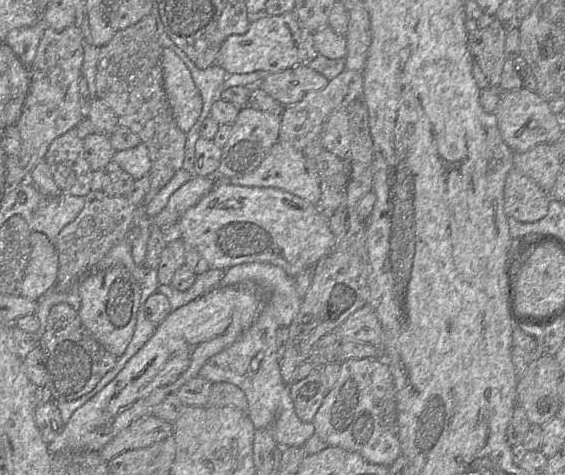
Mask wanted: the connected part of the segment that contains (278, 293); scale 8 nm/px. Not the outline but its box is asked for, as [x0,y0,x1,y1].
[198,262,315,447]

